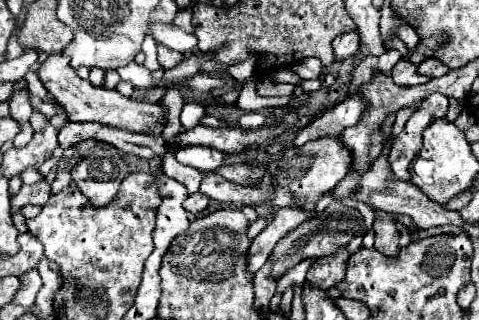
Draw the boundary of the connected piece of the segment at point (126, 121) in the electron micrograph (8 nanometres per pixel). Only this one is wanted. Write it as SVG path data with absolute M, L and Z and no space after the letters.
M51 54L39 68L39 80L55 96L55 100L65 108L71 122L99 122L115 128L127 128L131 132L153 132L157 120L161 118L159 104L145 104L133 98L121 96L117 90L95 88L91 82L81 80L75 70L69 66L69 60L63 54Z

